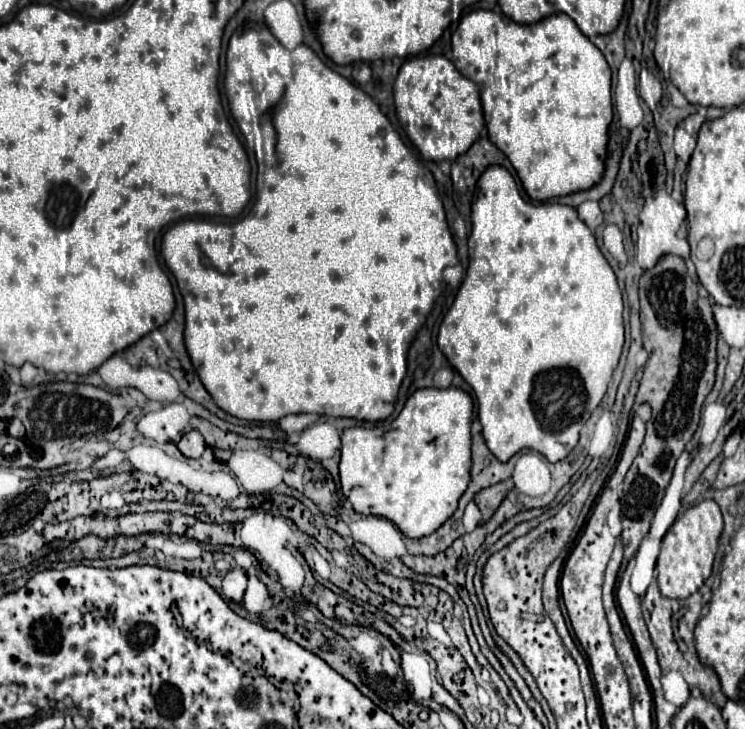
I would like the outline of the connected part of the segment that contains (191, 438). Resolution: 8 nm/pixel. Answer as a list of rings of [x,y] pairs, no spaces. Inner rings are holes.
[[[190,430],[188,434],[184,434],[176,446],[186,458],[200,458],[206,450],[206,442],[198,430]]]

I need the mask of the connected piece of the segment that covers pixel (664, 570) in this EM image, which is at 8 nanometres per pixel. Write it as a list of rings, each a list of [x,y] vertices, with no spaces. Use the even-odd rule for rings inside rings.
[[[702,500],[700,504],[688,508],[682,516],[678,516],[678,520],[664,536],[656,562],[658,586],[666,598],[688,598],[706,582],[706,578],[712,574],[712,564],[722,528],[724,524],[720,508],[712,500]]]

